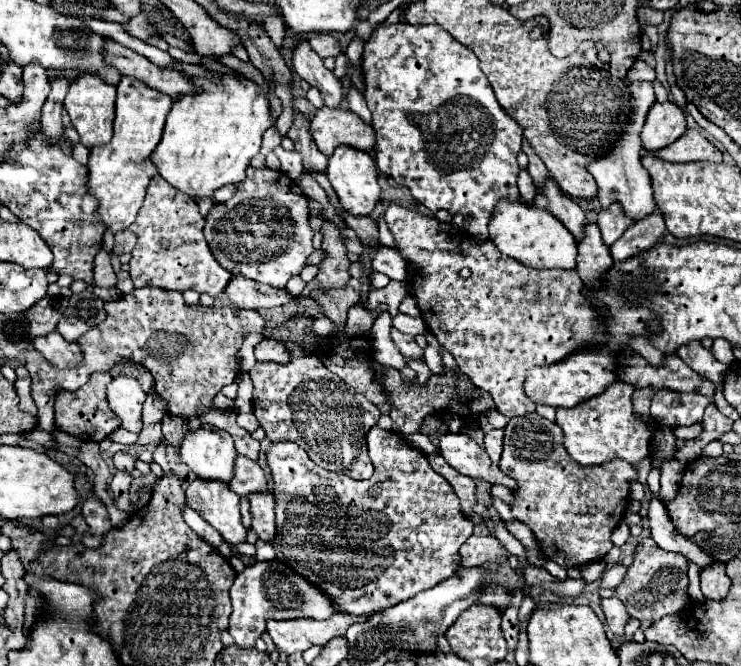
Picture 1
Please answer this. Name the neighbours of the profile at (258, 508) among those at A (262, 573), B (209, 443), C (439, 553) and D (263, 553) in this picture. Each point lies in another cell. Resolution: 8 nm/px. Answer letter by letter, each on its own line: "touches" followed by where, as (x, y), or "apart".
A: apart
B: apart
C: touches (274, 516)
D: touches (265, 541)

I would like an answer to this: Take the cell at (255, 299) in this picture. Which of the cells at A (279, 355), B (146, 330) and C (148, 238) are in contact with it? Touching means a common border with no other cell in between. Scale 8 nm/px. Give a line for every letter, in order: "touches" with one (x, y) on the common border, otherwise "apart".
A: apart
B: touches (248, 308)
C: touches (226, 283)

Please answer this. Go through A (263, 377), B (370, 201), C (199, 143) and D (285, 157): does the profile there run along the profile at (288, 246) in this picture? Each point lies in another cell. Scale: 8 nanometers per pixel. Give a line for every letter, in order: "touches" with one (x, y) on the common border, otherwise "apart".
A: apart
B: apart
C: touches (245, 175)
D: touches (287, 175)

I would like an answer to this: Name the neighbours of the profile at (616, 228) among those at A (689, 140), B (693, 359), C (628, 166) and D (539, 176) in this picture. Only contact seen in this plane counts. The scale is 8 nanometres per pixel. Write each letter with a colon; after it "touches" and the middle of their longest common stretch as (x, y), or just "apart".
A: apart
B: apart
C: touches (624, 210)
D: apart

